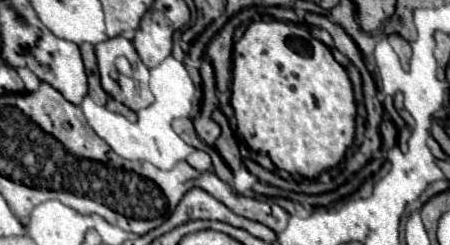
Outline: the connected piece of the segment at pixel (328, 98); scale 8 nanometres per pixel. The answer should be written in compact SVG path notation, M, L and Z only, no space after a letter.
M259 20L253 21L251 26L245 30L243 38L235 44L235 56L233 56L233 84L231 84L230 104L233 106L235 120L237 120L237 134L243 138L245 144L259 154L265 154L271 158L271 162L289 172L289 174L299 174L305 178L317 178L323 172L335 168L339 164L339 160L345 156L345 152L349 150L349 146L353 144L353 136L355 136L355 100L353 100L353 86L351 80L345 72L345 68L333 58L331 50L317 38L311 36L311 32L303 26L297 26L293 22L281 22L281 20Z

